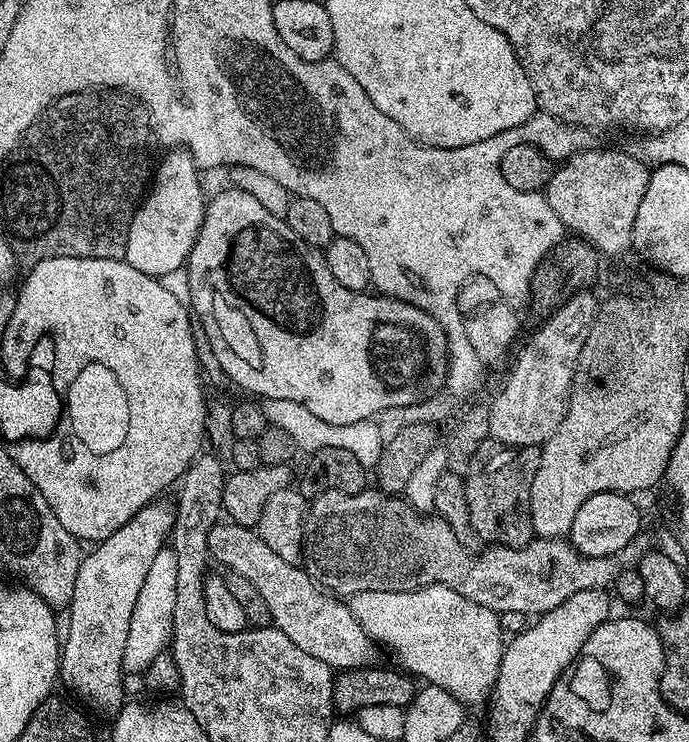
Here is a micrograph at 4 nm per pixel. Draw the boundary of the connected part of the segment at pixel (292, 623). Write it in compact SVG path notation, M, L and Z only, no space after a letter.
M231 522L215 524L208 531L208 550L211 559L215 563L217 560L218 563L225 564L229 573L250 578L250 582L254 582L254 586L266 601L266 606L270 606L272 624L279 632L286 634L286 638L290 638L294 646L306 650L306 654L314 654L314 658L326 662L333 670L359 668L367 661L364 659L367 658L368 651L374 648L374 644L364 633L364 627L356 621L351 607L343 599L327 597L318 587L317 581L305 569L305 573L303 572L300 564L291 564L286 562L286 558L278 558L278 554L274 554L274 550L270 550L266 542L262 542L255 530Z

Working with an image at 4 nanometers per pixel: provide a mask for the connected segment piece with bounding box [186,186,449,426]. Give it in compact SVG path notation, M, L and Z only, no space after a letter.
M228 186L225 192L220 192L216 197L207 201L204 209L204 221L200 227L198 238L188 255L186 271L188 273L188 285L190 286L190 308L195 319L204 327L208 335L208 344L212 347L212 356L216 364L237 384L248 392L260 396L264 400L289 400L298 402L310 410L322 422L330 422L338 426L346 426L354 422L360 422L367 417L368 412L384 410L387 404L403 404L412 391L438 391L448 378L448 339L444 333L444 327L430 314L418 310L414 305L401 300L393 300L391 296L383 294L371 294L367 291L355 292L346 290L330 274L330 266L326 266L323 255L315 248L309 248L294 230L290 230L288 221L282 216L270 214L258 203L251 194Z

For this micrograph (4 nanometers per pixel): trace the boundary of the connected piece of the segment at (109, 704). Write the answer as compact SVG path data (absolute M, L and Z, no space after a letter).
M164 502L147 504L139 514L130 518L130 522L126 522L126 526L114 530L112 536L99 541L93 547L96 549L89 556L87 553L78 566L78 578L74 578L74 594L66 609L68 636L66 632L66 639L60 649L58 680L77 696L75 699L89 713L97 712L100 716L115 718L126 703L126 673L122 666L122 654L126 650L126 634L130 634L130 614L134 614L134 602L138 602L138 594L142 594L142 582L146 582L146 574L150 574L150 565L154 558L158 558L158 550L162 550L169 543L172 523L176 521L173 505L160 503Z

